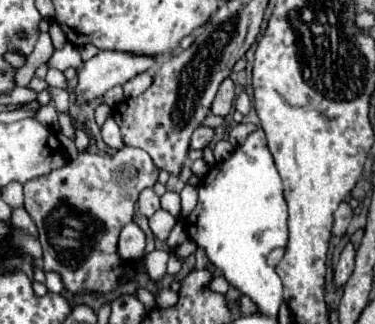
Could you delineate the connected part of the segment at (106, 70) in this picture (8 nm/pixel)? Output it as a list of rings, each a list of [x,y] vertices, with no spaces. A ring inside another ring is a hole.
[[[100,51],[96,57],[84,63],[78,73],[78,103],[102,97],[108,89],[124,85],[132,77],[148,71],[156,65],[156,57],[132,55],[124,51]]]

